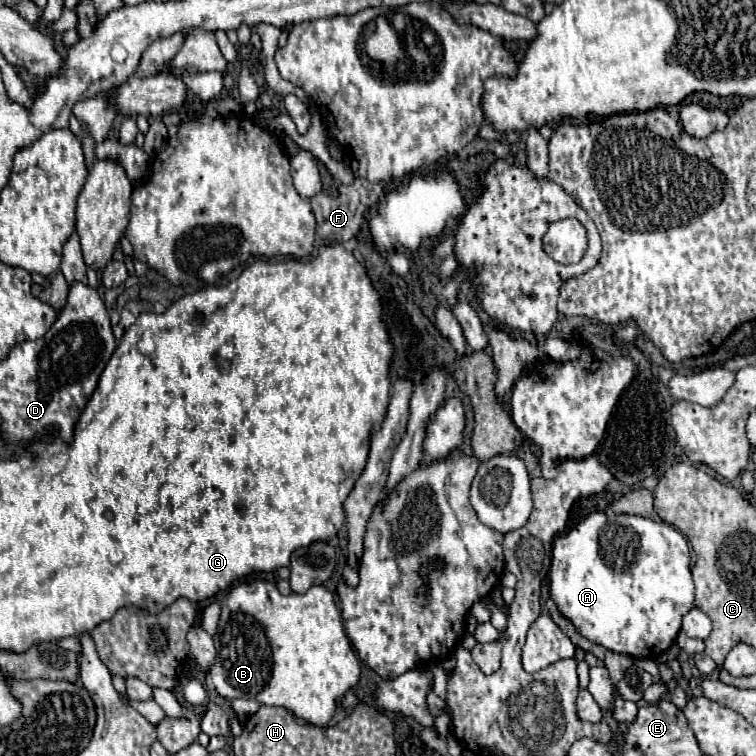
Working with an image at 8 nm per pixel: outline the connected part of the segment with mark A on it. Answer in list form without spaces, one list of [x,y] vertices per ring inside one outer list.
[[[595,511],[569,533],[553,543],[553,563],[549,571],[551,597],[559,611],[589,641],[609,651],[635,659],[657,659],[671,647],[681,629],[681,619],[695,607],[695,587],[691,579],[691,551],[687,539],[671,525],[639,515],[615,515]]]

